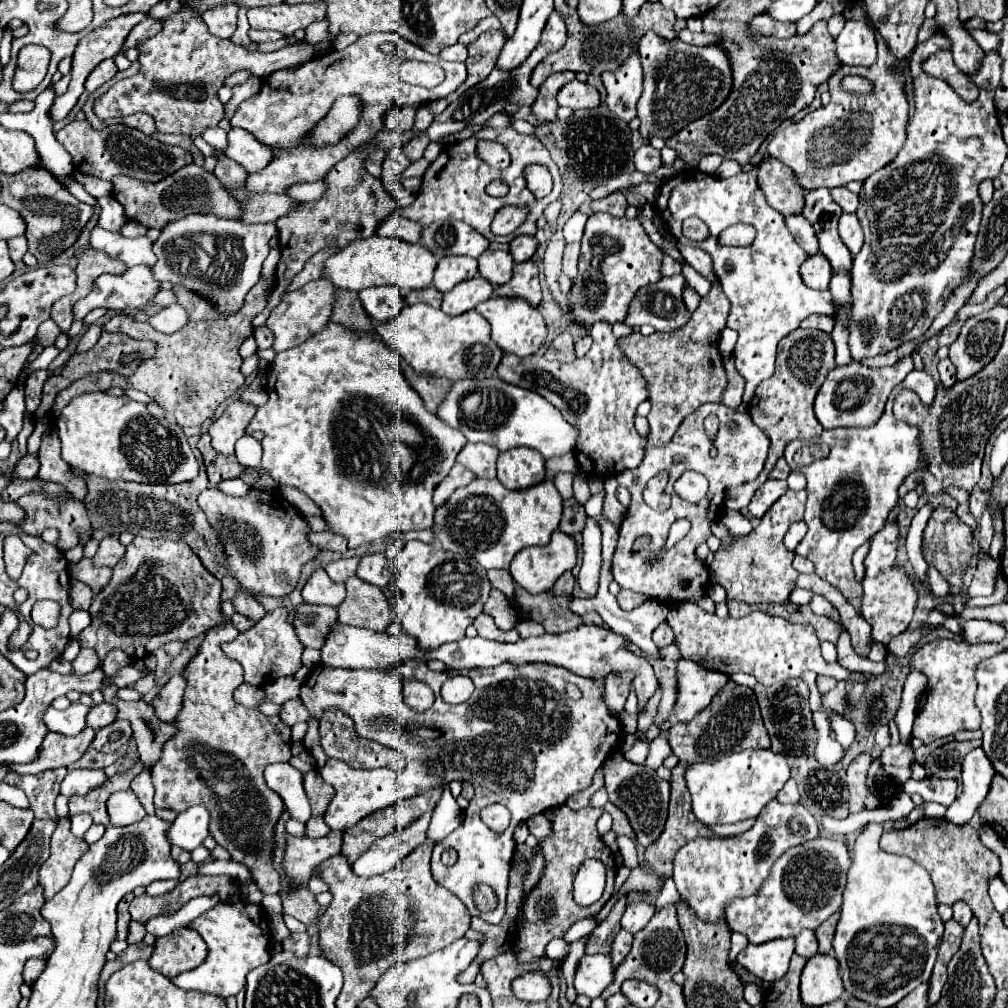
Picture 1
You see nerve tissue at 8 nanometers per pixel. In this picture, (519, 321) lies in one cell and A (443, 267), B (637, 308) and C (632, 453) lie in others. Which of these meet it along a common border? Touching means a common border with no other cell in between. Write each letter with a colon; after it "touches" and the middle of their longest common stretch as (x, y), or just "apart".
A: apart
B: apart
C: touches (519, 356)

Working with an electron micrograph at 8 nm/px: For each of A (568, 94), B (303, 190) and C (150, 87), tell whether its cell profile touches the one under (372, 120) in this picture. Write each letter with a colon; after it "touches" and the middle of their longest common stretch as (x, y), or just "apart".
A: apart
B: touches (303, 183)
C: touches (289, 67)

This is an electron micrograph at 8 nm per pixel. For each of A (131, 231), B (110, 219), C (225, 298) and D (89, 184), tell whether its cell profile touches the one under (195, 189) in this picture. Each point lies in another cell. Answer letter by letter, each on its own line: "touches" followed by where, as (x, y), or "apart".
A: touches (139, 223)
B: touches (120, 206)
C: touches (203, 213)
D: touches (112, 187)

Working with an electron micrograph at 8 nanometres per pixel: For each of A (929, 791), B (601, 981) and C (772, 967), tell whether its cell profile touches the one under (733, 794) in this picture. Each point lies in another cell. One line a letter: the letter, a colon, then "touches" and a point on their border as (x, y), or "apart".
A: apart
B: apart
C: apart

